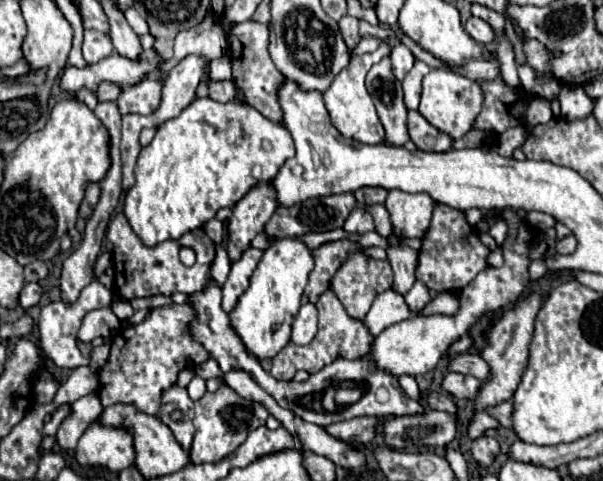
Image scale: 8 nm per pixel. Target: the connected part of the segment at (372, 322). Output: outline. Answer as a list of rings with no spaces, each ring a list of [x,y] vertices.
[[[387,290],[375,298],[375,302],[373,302],[369,314],[365,316],[363,324],[369,328],[369,332],[373,336],[377,336],[381,330],[389,328],[391,324],[397,324],[397,322],[407,320],[411,316],[413,316],[413,312],[405,304],[403,296],[397,294],[395,290]]]

